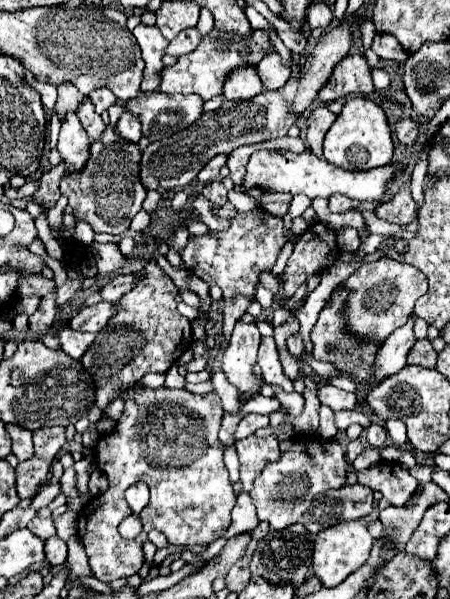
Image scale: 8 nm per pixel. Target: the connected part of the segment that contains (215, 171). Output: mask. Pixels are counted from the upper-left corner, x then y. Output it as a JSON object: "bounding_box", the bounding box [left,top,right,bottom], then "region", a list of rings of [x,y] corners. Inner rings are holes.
{"bounding_box":[198,156,228,182],"region":[[[222,156],[212,158],[212,160],[202,168],[202,174],[198,174],[198,180],[202,180],[202,182],[216,180],[218,174],[220,174],[220,168],[222,168],[226,162],[228,162],[228,156],[226,156],[226,158],[222,158]]]}

